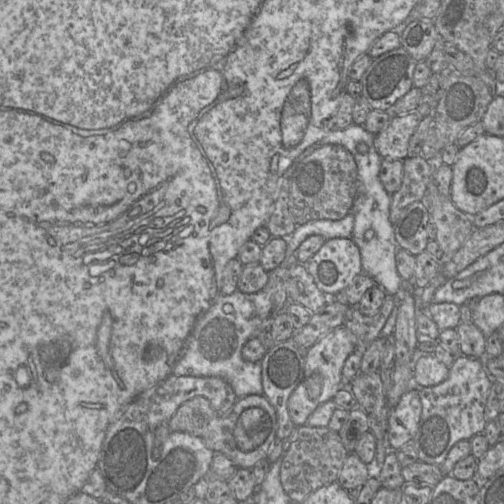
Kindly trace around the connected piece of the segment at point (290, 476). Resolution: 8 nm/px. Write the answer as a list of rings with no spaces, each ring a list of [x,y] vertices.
[[[297,426],[298,434],[290,444],[280,467],[280,480],[282,487],[289,498],[302,503],[306,497],[317,489],[337,482],[344,461],[349,454],[341,442],[336,431],[328,426]]]

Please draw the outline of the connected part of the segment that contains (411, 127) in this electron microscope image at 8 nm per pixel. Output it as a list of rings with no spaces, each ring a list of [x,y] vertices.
[[[412,111],[393,115],[388,126],[375,135],[375,148],[382,158],[408,158],[409,140],[423,117]]]

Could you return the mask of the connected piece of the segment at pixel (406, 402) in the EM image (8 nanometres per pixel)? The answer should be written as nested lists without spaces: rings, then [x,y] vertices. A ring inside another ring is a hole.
[[[411,387],[399,402],[390,407],[388,416],[388,443],[390,450],[397,451],[411,443],[417,432],[422,412],[419,389]]]

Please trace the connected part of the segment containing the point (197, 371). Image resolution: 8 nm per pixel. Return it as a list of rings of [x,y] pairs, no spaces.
[[[349,212],[340,220],[317,219],[297,225],[287,238],[285,260],[274,270],[268,272],[269,280],[257,293],[243,293],[236,290],[230,295],[220,295],[209,310],[197,321],[188,344],[176,362],[172,374],[175,376],[215,376],[227,381],[237,398],[250,394],[263,394],[261,363],[242,358],[241,350],[250,338],[256,338],[262,331],[270,330],[274,318],[284,311],[289,298],[286,293],[287,268],[294,260],[299,245],[311,235],[320,235],[326,240],[333,238],[352,238],[354,213]]]

